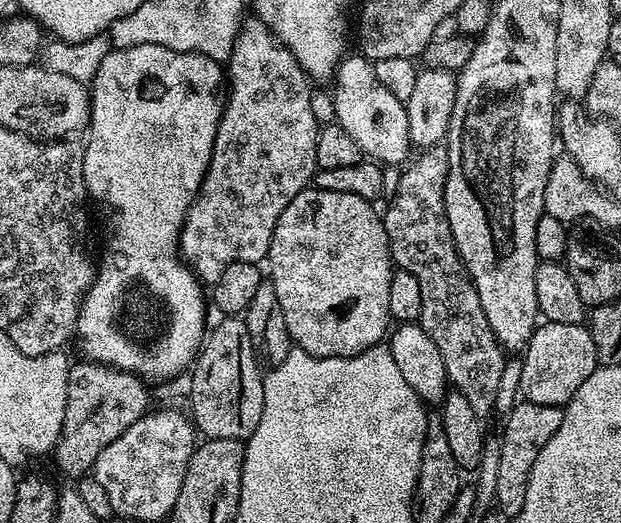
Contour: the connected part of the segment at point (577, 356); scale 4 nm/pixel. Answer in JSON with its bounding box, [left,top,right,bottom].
[520,322,599,408]

